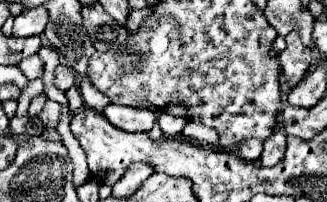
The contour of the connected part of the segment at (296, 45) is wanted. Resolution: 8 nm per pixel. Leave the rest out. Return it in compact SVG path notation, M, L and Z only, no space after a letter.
M295 30L285 36L285 42L287 42L287 48L277 54L277 62L281 68L283 82L289 88L293 88L303 80L305 72L309 72L311 68L311 50L301 42Z

